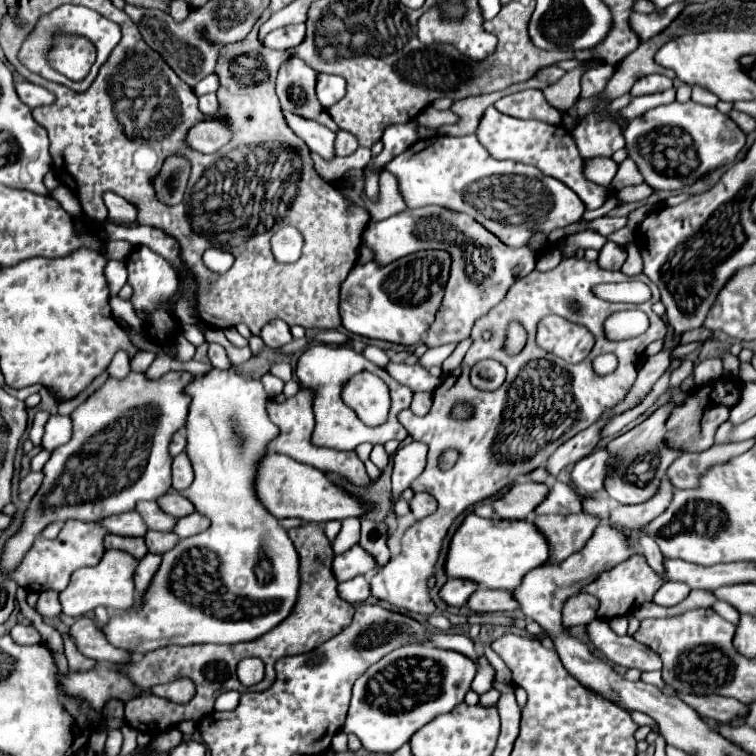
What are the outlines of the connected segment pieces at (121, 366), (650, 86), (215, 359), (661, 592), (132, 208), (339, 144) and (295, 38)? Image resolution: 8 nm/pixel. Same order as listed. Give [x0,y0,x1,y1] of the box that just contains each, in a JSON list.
[[108,351,130,377],[630,75,672,97],[208,343,230,369],[654,581,688,607],[104,193,138,221],[334,131,358,155],[263,23,304,49]]

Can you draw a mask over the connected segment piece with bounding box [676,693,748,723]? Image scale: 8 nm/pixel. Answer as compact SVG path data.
M676 693L676 695L704 719L728 723L732 717L746 717L748 713L748 707L738 703L736 699L726 699L718 695L694 695L694 693L692 695Z

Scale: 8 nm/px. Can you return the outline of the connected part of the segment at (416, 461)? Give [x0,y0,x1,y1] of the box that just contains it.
[392,441,428,501]

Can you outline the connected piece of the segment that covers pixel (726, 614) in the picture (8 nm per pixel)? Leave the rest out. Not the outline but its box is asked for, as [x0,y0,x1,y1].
[714,601,740,625]

